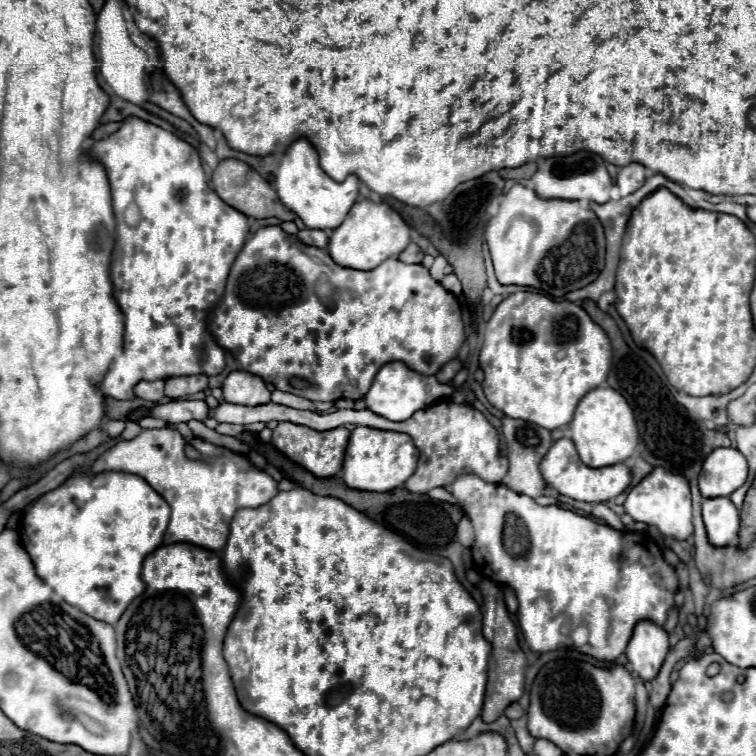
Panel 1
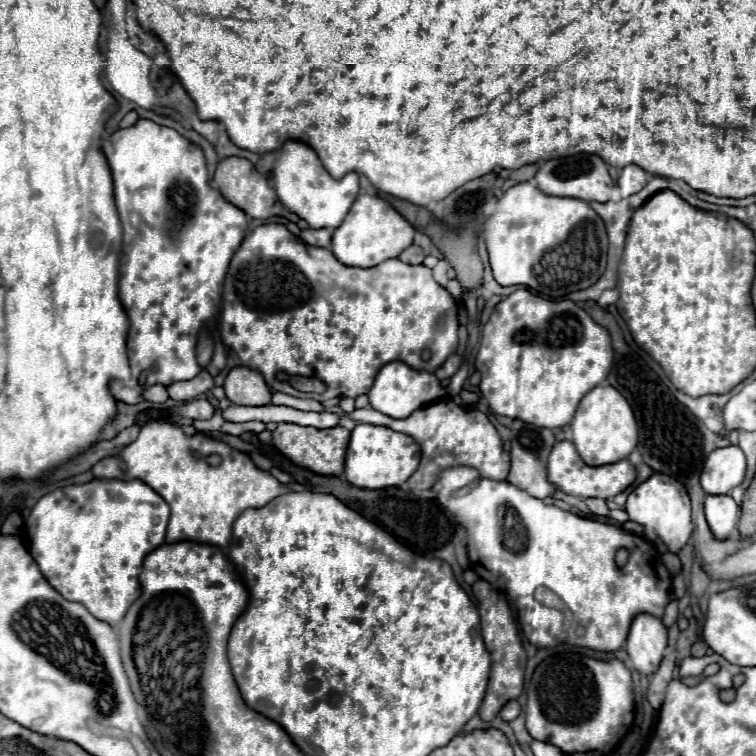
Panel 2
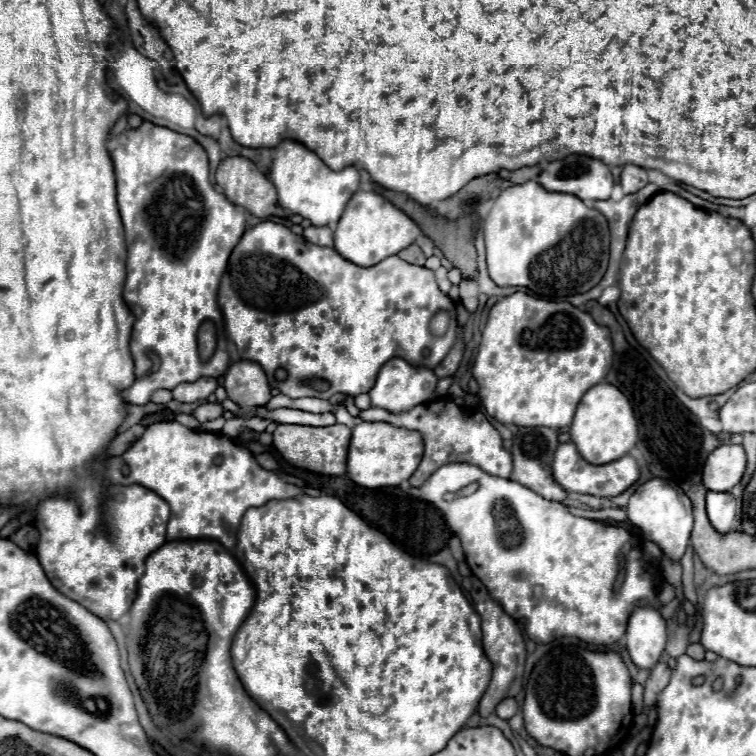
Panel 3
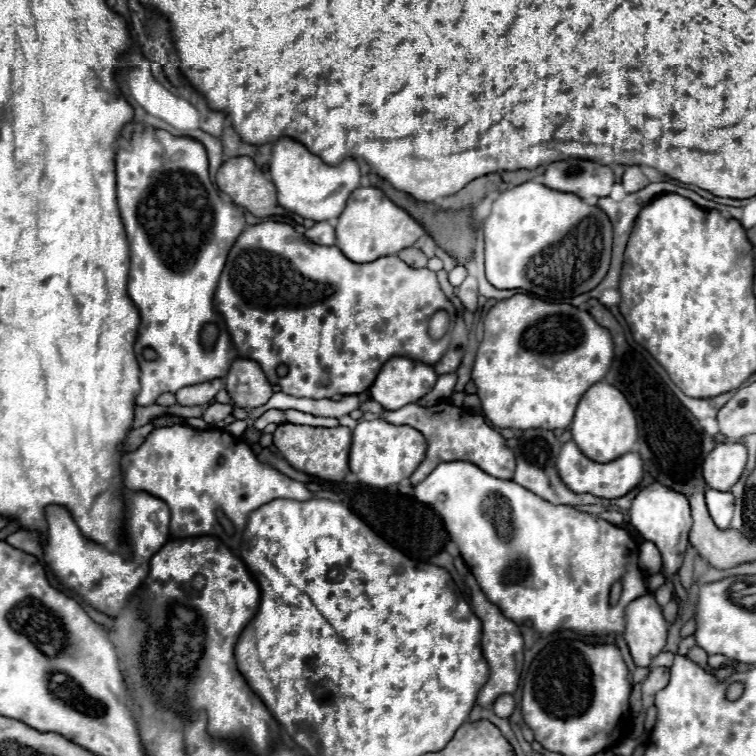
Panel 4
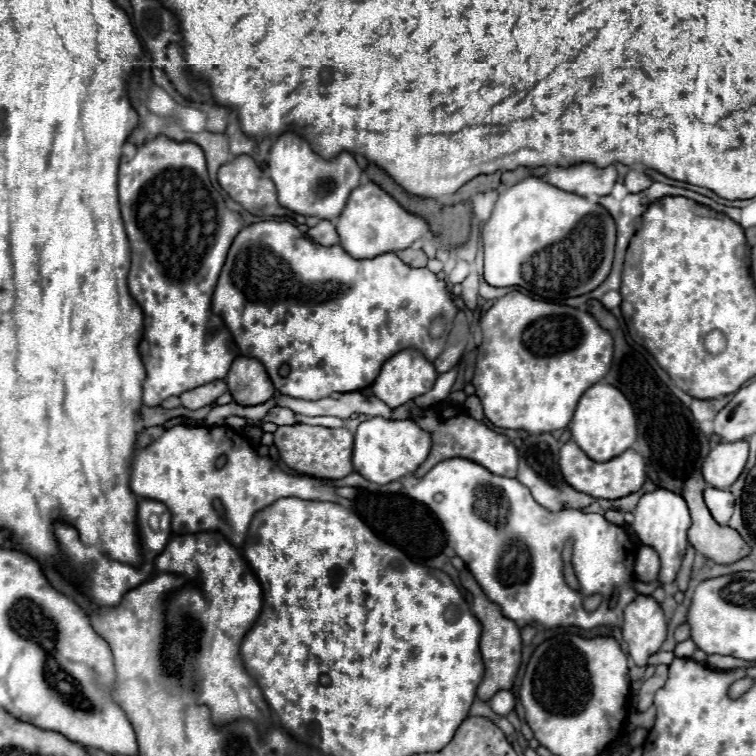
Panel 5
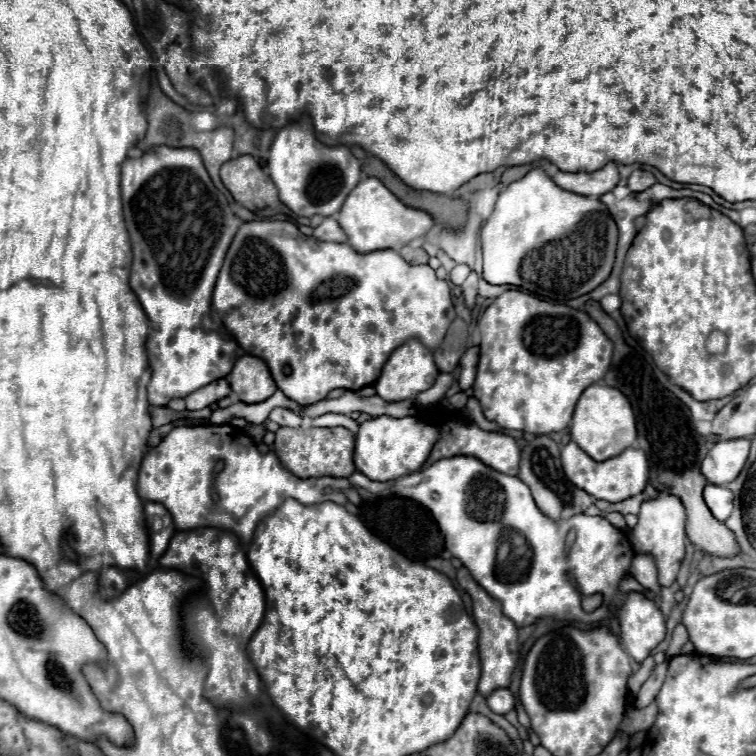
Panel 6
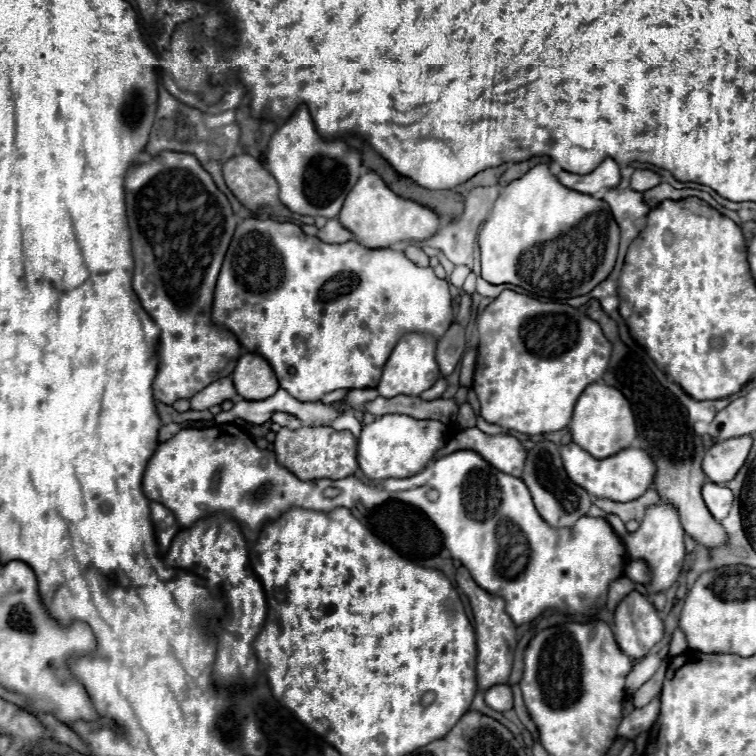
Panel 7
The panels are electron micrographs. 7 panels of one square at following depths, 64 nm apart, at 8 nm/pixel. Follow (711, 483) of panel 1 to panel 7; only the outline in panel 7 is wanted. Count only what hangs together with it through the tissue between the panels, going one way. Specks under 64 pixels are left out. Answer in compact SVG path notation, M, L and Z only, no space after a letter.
M738 436L734 440L716 442L706 452L702 462L702 470L708 476L708 480L716 484L730 482L746 462L750 446L752 446L752 436Z

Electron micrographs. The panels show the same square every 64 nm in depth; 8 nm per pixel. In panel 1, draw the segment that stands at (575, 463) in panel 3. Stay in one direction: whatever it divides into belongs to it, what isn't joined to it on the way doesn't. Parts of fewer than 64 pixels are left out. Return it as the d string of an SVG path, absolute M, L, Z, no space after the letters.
M560 438L552 444L548 454L540 462L540 472L542 472L544 482L548 486L552 486L560 494L574 498L574 500L580 500L580 502L606 502L614 496L618 496L620 492L624 492L632 482L630 468L624 464L612 464L612 466L602 466L602 468L586 466L578 458L576 448L574 448L570 438Z

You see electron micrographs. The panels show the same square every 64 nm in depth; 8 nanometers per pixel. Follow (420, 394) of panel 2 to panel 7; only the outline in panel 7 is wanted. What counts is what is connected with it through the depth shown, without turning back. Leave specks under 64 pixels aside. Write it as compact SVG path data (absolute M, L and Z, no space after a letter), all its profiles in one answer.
M406 334L396 348L392 350L382 378L376 386L382 398L394 398L394 396L420 396L424 390L432 388L434 382L440 378L440 370L434 358L436 352L436 340L426 334Z

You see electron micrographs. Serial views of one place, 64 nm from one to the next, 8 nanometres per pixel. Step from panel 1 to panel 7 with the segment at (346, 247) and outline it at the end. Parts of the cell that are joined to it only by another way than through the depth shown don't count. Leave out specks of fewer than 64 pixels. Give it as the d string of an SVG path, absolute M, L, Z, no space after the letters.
M364 174L344 200L338 214L340 224L352 232L354 242L366 248L390 248L404 240L426 240L436 234L440 218L426 206L396 196L378 174Z

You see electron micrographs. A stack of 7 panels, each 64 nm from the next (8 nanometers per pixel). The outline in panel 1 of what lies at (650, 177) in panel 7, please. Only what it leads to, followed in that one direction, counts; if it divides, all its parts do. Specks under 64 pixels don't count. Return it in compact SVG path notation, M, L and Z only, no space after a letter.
M632 162L628 166L622 166L618 176L616 176L616 184L620 188L620 194L628 196L630 192L636 192L644 184L648 174L650 172L642 164L636 164L636 162Z

